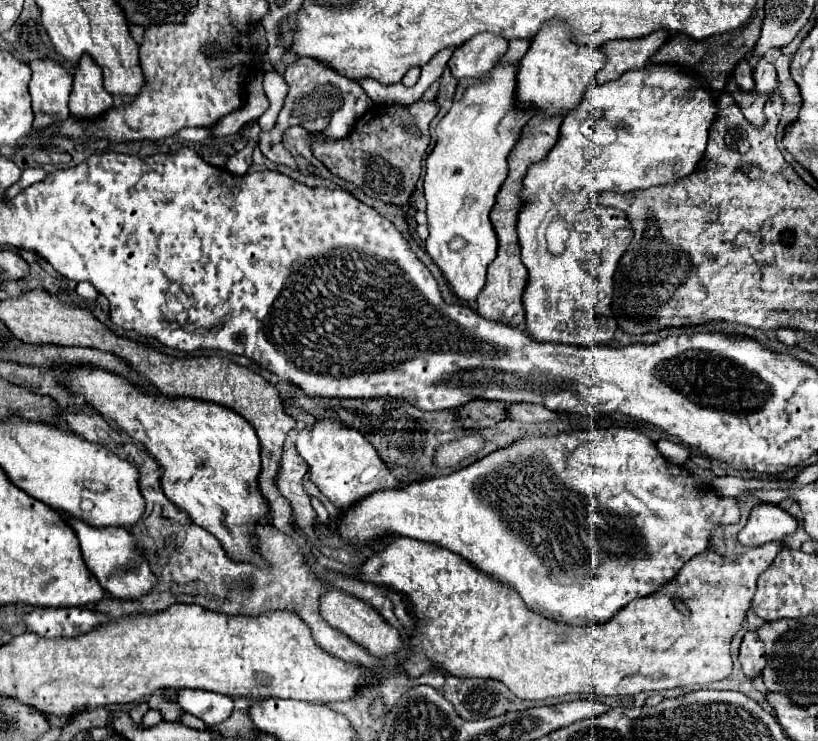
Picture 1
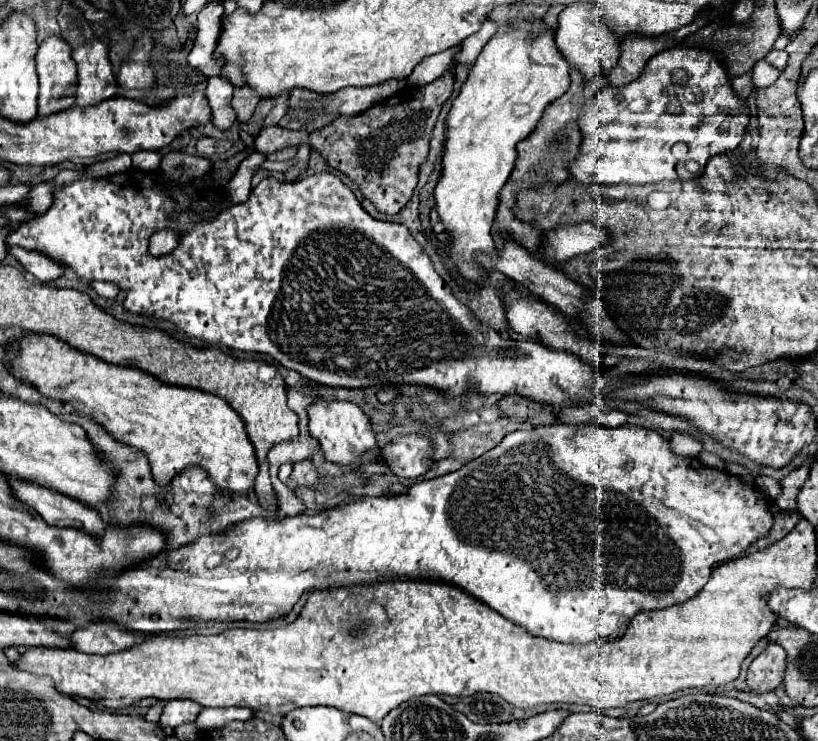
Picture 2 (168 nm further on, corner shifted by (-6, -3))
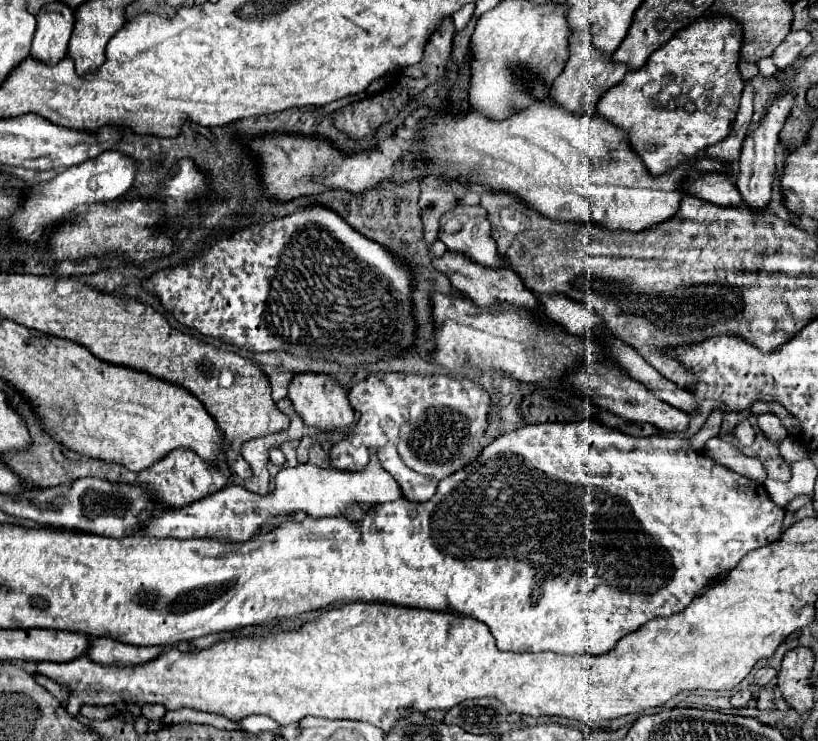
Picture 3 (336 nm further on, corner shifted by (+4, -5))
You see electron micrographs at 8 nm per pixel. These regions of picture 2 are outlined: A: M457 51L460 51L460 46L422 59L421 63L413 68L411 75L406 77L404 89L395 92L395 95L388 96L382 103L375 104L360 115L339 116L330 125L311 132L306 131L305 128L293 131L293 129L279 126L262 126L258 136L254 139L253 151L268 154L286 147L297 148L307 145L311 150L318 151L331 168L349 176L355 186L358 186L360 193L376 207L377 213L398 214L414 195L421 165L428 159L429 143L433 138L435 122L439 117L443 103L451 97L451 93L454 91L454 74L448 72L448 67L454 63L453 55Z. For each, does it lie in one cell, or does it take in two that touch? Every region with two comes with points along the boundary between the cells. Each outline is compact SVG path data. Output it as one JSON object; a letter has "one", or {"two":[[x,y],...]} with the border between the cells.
{"A":{"two":[[447,72],[424,85],[406,86]]}}

